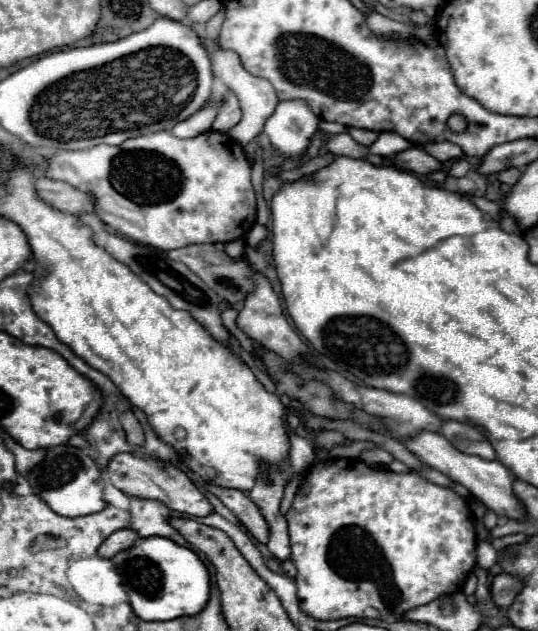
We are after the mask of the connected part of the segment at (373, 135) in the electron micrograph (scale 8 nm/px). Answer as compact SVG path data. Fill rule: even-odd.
M350 127L348 133L352 135L352 139L354 139L356 143L366 145L366 147L372 145L372 143L378 139L378 133L376 133L376 131L368 131L368 129L354 129L354 127Z

